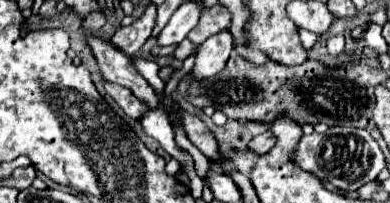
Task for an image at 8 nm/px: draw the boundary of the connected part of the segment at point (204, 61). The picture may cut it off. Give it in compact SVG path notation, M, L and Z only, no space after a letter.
M221 31L213 37L209 37L203 45L197 47L197 55L195 55L195 65L191 69L191 75L197 81L209 79L213 75L217 75L233 49L233 41L231 41L231 33L229 31Z

